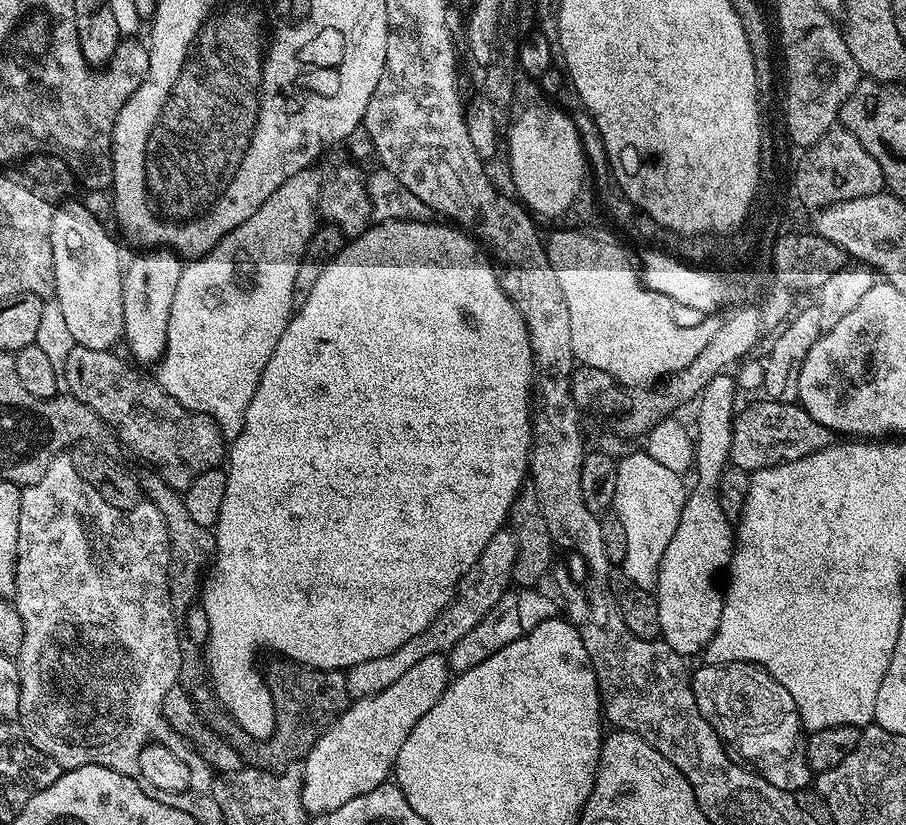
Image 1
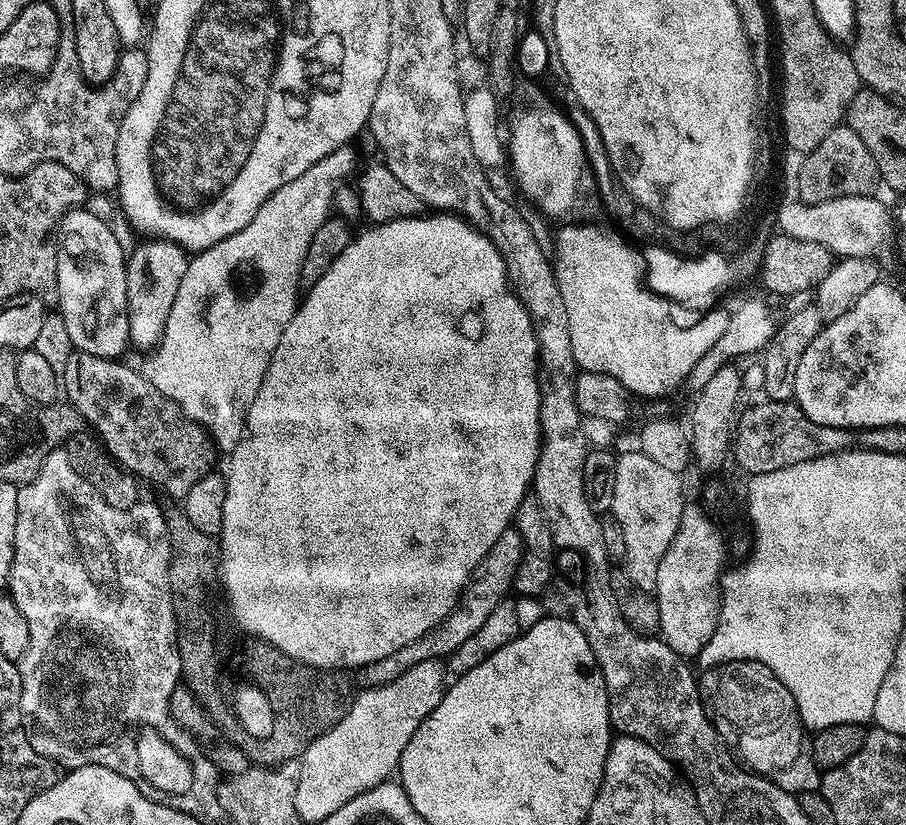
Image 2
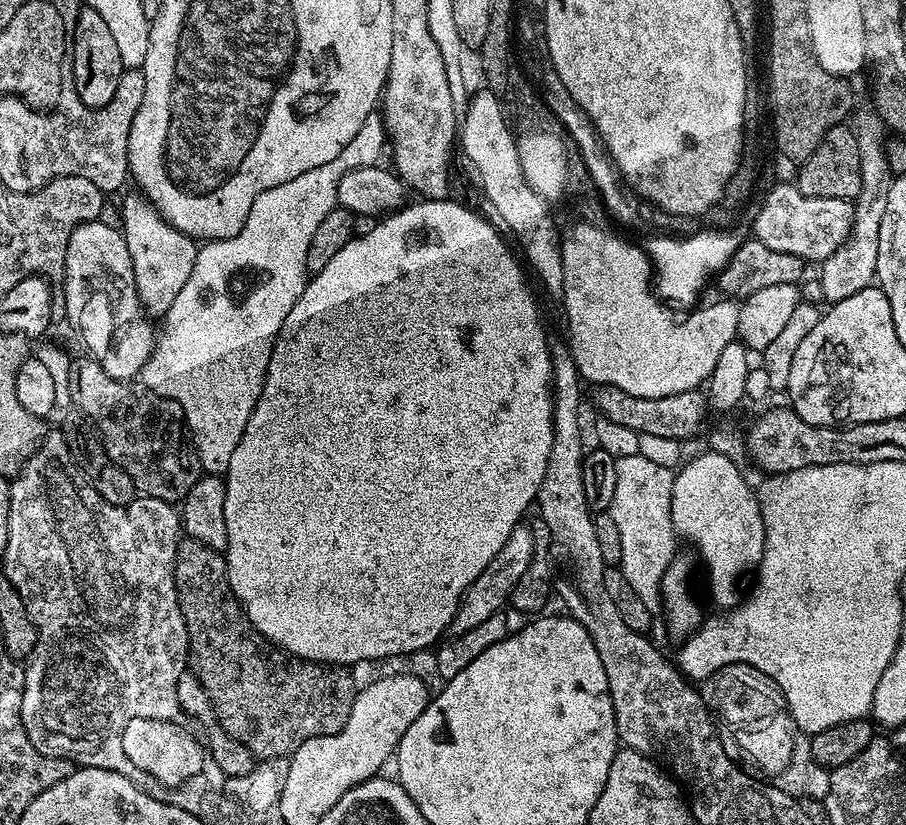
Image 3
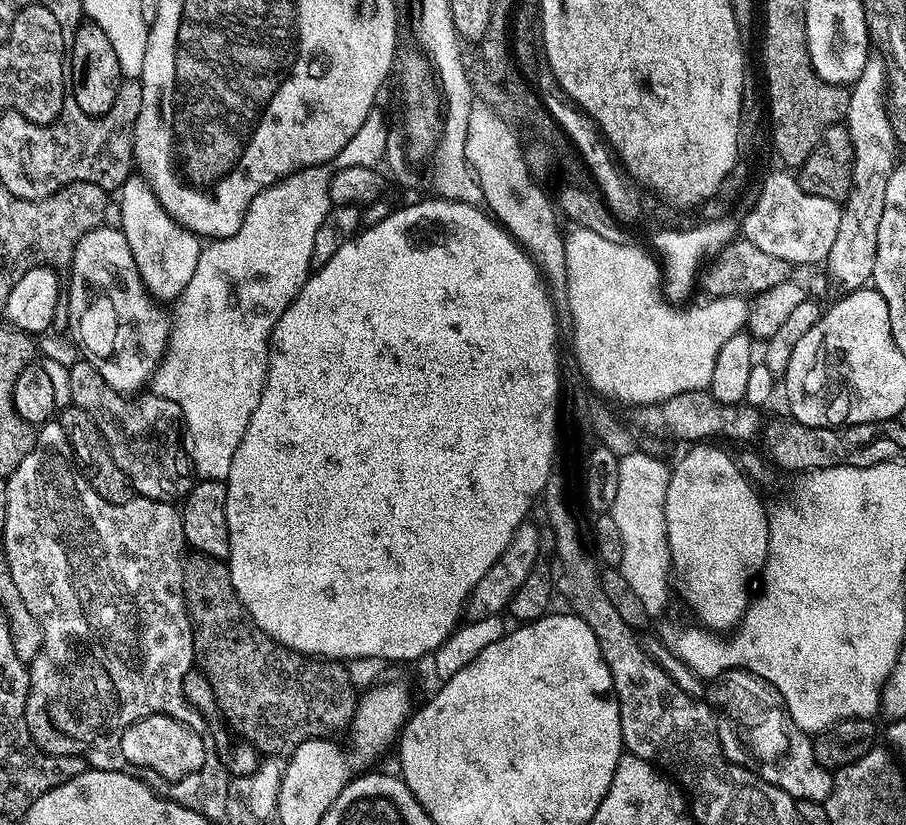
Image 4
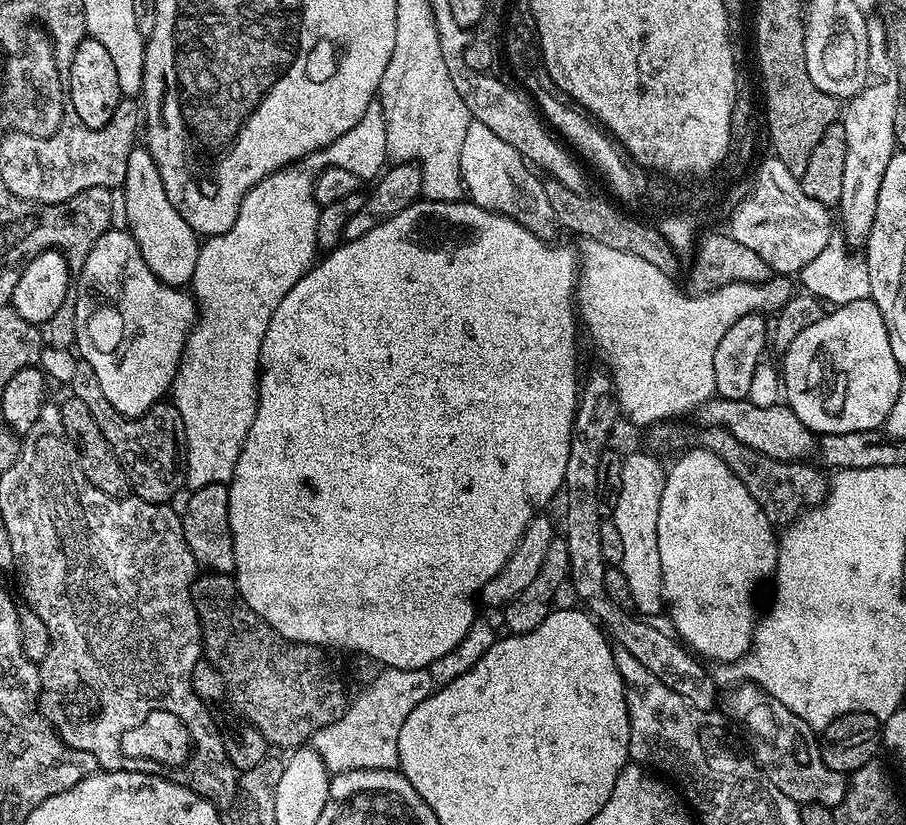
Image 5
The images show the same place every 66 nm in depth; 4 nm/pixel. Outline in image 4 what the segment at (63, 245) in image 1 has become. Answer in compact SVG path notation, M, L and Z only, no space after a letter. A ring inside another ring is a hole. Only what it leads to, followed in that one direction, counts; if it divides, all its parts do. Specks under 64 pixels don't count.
M99 227L90 230L77 243L76 249L73 252L72 263L70 265L72 272L72 281L67 281L66 293L69 296L69 329L71 335L76 335L78 343L84 347L83 355L94 366L94 370L98 370L98 374L102 374L102 378L119 394L136 394L141 391L140 388L149 383L152 375L156 372L156 367L159 366L160 360L164 357L164 352L168 349L168 336L172 333L172 322L169 313L164 313L161 305L153 298L146 290L146 286L142 282L142 274L138 274L138 266L134 266L134 254L130 254L130 242L126 242L123 232L118 229L108 229Z

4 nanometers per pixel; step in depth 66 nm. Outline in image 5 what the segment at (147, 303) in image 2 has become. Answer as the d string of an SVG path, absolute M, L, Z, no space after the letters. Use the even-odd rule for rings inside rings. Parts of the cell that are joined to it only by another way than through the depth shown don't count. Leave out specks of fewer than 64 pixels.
M137 146L130 150L122 191L126 198L127 231L131 232L138 250L142 250L146 266L150 266L152 273L163 284L169 284L172 288L191 285L194 266L198 266L201 241L186 218L182 218L178 210L174 210L174 202L166 198L162 174L158 174L158 166L147 147Z

